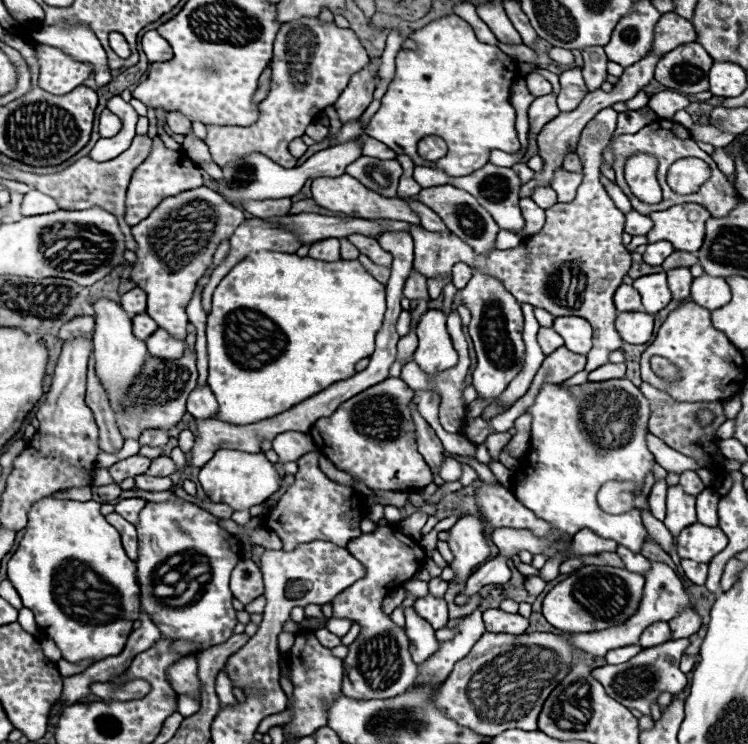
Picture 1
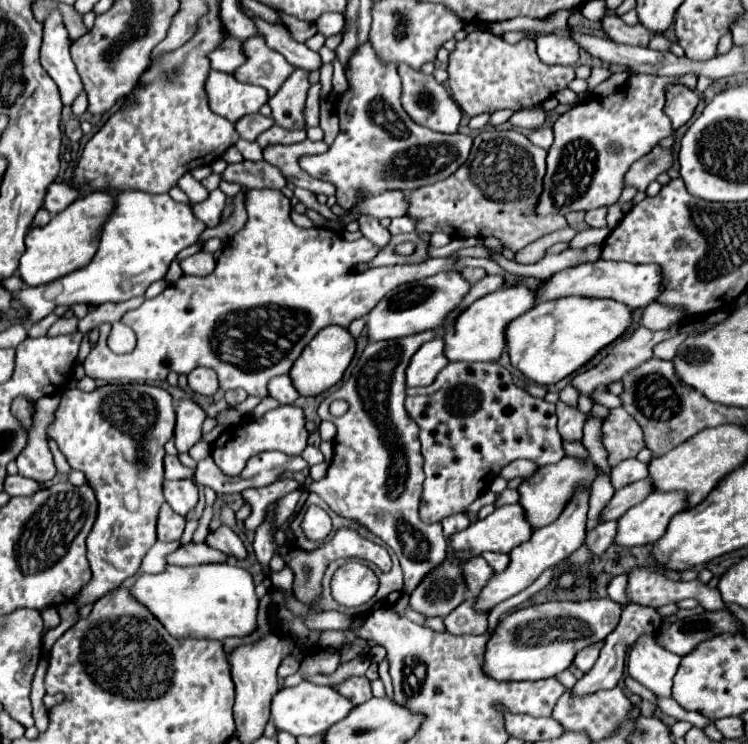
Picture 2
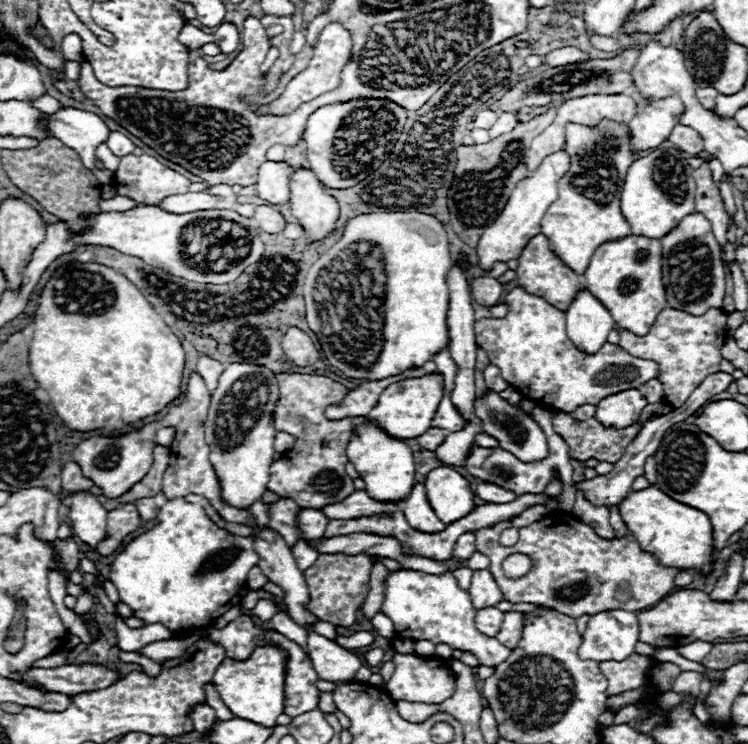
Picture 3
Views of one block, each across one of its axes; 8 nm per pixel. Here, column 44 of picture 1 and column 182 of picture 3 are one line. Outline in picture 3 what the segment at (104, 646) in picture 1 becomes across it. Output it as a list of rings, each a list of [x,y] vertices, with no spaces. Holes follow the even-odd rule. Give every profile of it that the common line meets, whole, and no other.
[[[184,498],[168,500],[158,516],[158,524],[148,532],[130,540],[120,554],[116,554],[110,570],[110,580],[114,582],[118,596],[124,604],[132,608],[132,616],[144,620],[144,624],[164,624],[172,634],[182,634],[188,630],[202,630],[210,626],[214,618],[242,602],[248,594],[246,576],[258,564],[258,554],[252,550],[252,538],[238,538],[224,528],[218,528],[204,512],[202,506],[190,504]]]

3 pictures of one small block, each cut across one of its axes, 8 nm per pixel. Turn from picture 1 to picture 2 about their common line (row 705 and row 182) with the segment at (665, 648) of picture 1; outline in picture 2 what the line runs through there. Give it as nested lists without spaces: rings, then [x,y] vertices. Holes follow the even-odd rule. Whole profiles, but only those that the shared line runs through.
[[[656,144],[652,152],[636,160],[630,170],[624,174],[624,188],[634,186],[638,192],[644,192],[650,182],[654,182],[660,174],[672,168],[672,148],[662,148]]]

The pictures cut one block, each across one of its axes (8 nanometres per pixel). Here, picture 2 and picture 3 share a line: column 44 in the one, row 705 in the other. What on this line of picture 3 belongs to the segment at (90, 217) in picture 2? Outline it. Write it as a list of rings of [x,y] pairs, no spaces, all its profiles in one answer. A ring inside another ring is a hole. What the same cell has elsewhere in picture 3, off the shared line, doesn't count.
[[[256,648],[246,662],[232,662],[230,658],[226,658],[218,666],[212,682],[222,702],[236,718],[274,728],[276,718],[284,710],[284,688],[282,688],[284,686],[284,662],[286,662],[286,654],[282,650]]]

